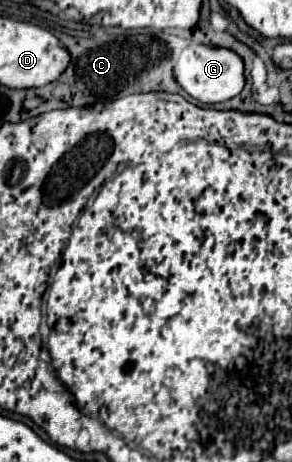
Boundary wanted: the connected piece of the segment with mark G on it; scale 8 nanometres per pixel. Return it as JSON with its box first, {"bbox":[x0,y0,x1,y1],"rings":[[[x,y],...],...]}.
{"bbox":[173,43,245,103],"rings":[[[191,43],[179,57],[175,69],[173,69],[177,83],[195,99],[201,103],[221,103],[235,95],[239,95],[245,87],[245,65],[243,59],[227,49],[227,47],[215,47],[215,45],[203,45],[203,43]]]}

